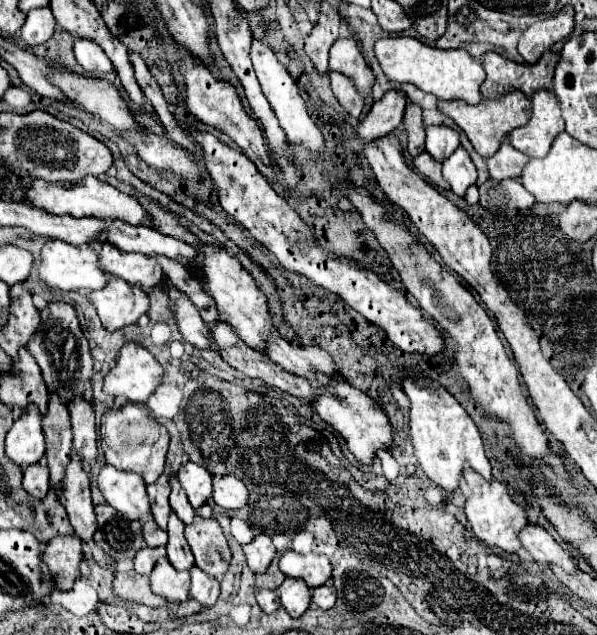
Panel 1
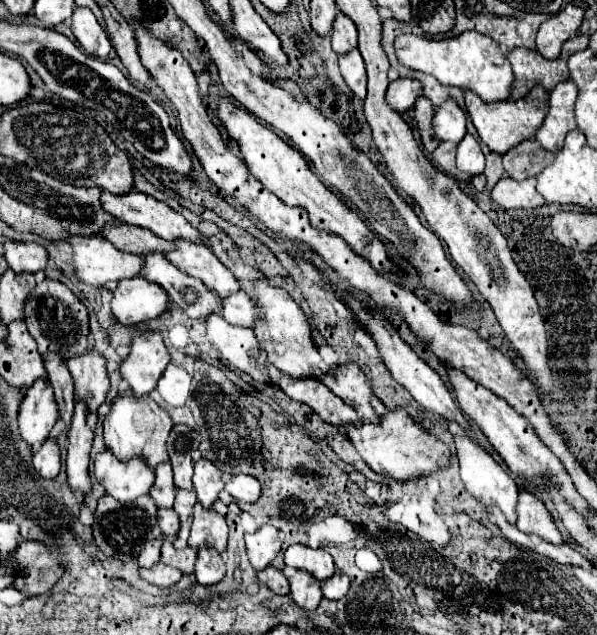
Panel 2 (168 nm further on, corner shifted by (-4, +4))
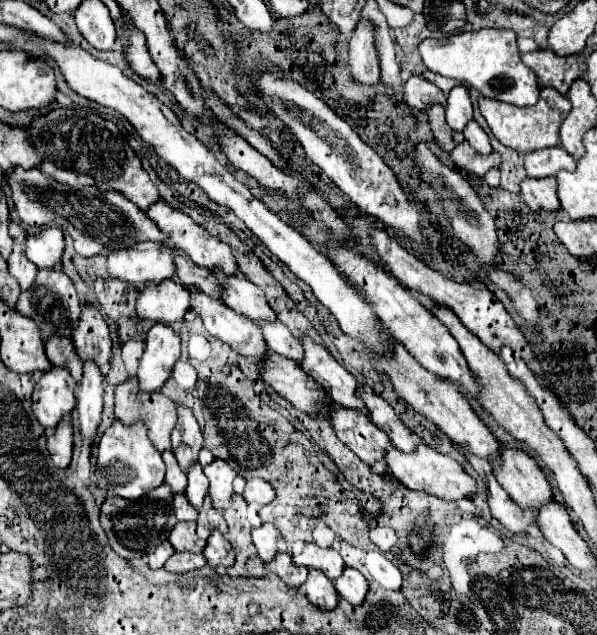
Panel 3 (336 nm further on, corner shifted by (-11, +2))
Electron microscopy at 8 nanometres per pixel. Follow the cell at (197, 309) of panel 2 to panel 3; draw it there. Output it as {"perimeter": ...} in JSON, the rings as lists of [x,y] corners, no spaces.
{"perimeter":[[[188,287],[188,291],[194,301],[194,311],[210,335],[228,343],[244,357],[260,359],[260,355],[268,351],[264,347],[264,339],[260,339],[260,327],[256,327],[254,321],[238,315],[220,299],[206,295],[198,287]]]}

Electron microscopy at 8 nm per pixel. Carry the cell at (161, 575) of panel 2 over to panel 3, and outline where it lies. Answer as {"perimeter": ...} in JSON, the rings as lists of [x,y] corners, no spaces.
{"perimeter":[[[174,553],[172,559],[168,559],[168,563],[164,565],[166,571],[174,573],[174,575],[186,575],[190,571],[196,571],[200,567],[204,567],[204,555],[192,555],[192,553]]]}

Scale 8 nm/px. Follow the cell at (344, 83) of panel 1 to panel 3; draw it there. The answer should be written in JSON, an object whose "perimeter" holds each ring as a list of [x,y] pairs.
{"perimeter":[[[360,19],[360,27],[352,33],[350,39],[350,71],[352,77],[362,83],[374,87],[380,81],[380,67],[376,63],[376,51],[372,47],[372,27]]]}

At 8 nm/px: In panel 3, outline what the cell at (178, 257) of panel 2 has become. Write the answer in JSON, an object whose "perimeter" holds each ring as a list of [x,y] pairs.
{"perimeter":[[[220,269],[212,271],[222,287],[222,299],[228,307],[232,307],[236,313],[246,315],[252,321],[260,319],[276,319],[276,313],[268,307],[266,295],[260,287],[250,283],[244,275],[226,275]]]}

